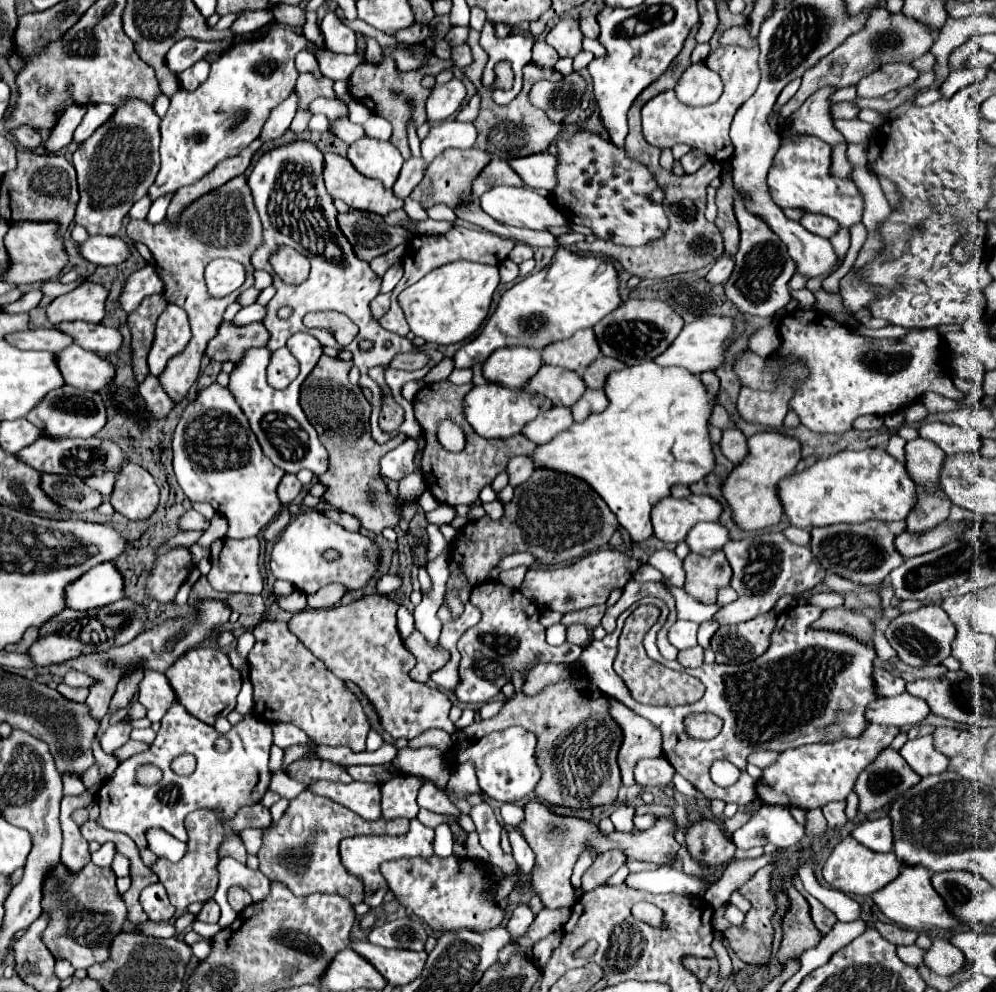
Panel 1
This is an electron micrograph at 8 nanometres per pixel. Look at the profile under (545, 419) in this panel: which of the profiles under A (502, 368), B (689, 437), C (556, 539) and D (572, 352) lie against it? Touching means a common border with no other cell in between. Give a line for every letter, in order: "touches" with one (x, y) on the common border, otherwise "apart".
A: apart
B: touches (557, 434)
C: apart
D: apart

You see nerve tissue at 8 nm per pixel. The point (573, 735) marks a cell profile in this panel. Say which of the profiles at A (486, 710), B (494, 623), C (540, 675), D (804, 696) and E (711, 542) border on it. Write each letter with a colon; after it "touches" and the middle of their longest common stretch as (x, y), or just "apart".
A: touches (500, 708)
B: touches (569, 662)
C: touches (551, 683)
D: touches (591, 680)
E: apart

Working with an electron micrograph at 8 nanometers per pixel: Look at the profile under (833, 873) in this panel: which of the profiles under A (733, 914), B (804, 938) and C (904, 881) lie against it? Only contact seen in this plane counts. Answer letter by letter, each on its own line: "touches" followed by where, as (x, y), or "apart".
A: apart
B: apart
C: touches (889, 882)

